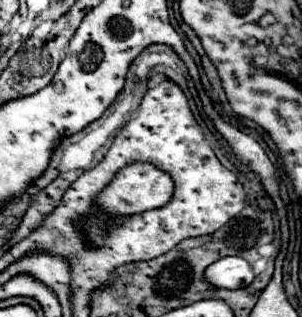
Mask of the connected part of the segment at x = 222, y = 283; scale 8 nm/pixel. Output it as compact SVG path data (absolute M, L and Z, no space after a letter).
M222 257L210 263L204 271L204 279L220 289L240 289L248 287L254 279L254 271L242 257Z

